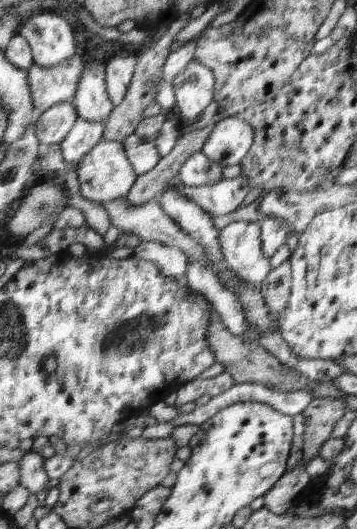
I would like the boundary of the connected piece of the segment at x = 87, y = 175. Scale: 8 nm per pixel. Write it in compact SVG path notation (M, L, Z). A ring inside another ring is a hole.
M106 138L99 140L94 149L83 156L79 161L77 171L79 173L81 196L96 202L108 202L126 196L131 187L134 186L135 179L138 178L122 143Z

